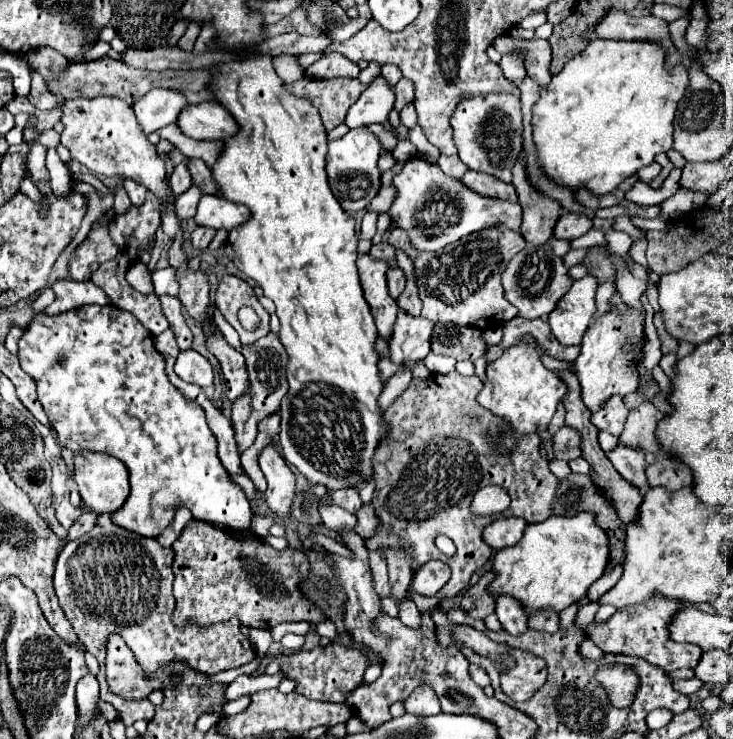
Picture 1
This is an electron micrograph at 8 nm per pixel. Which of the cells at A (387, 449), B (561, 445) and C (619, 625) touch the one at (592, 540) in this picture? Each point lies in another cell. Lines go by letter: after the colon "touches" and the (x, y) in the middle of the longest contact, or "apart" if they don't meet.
A: touches (541, 521)
B: apart
C: apart

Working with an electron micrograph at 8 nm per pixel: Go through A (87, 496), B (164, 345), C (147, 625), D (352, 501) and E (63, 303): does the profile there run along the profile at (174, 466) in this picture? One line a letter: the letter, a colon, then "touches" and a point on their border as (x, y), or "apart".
A: touches (120, 463)
B: touches (156, 348)
C: touches (129, 529)
D: apart
E: touches (76, 307)

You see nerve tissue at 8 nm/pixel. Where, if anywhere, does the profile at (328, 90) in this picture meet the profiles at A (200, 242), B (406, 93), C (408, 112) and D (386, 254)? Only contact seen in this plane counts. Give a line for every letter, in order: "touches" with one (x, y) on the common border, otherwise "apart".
A: apart
B: apart
C: apart
D: apart

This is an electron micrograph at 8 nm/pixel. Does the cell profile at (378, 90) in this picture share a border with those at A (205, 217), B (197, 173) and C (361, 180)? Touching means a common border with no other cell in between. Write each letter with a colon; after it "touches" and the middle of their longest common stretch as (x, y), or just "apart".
A: apart
B: apart
C: touches (359, 127)

